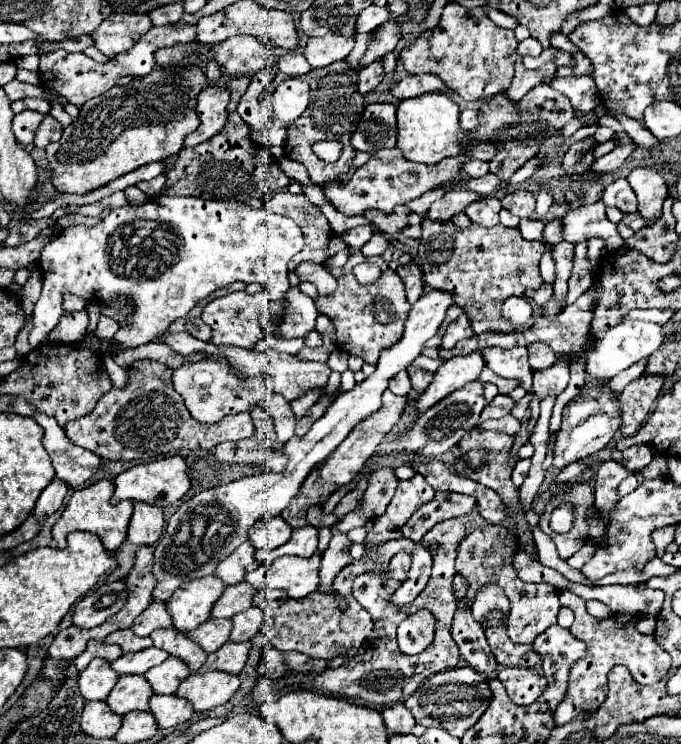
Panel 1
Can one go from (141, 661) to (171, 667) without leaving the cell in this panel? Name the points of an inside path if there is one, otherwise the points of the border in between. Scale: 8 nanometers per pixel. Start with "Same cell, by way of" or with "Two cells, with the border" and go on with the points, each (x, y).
Two cells, with the border (143, 675), (148, 670), (151, 670), (154, 666), (162, 664), (162, 662), (164, 662), (164, 660), (166, 660), (166, 658), (168, 658), (169, 655)

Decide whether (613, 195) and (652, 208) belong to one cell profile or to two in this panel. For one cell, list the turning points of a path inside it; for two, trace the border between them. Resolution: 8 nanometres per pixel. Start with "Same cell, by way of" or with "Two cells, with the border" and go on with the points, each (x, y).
Two cells, with the border (625, 175), (628, 182), (630, 183), (630, 186), (632, 186), (638, 198), (638, 211)

